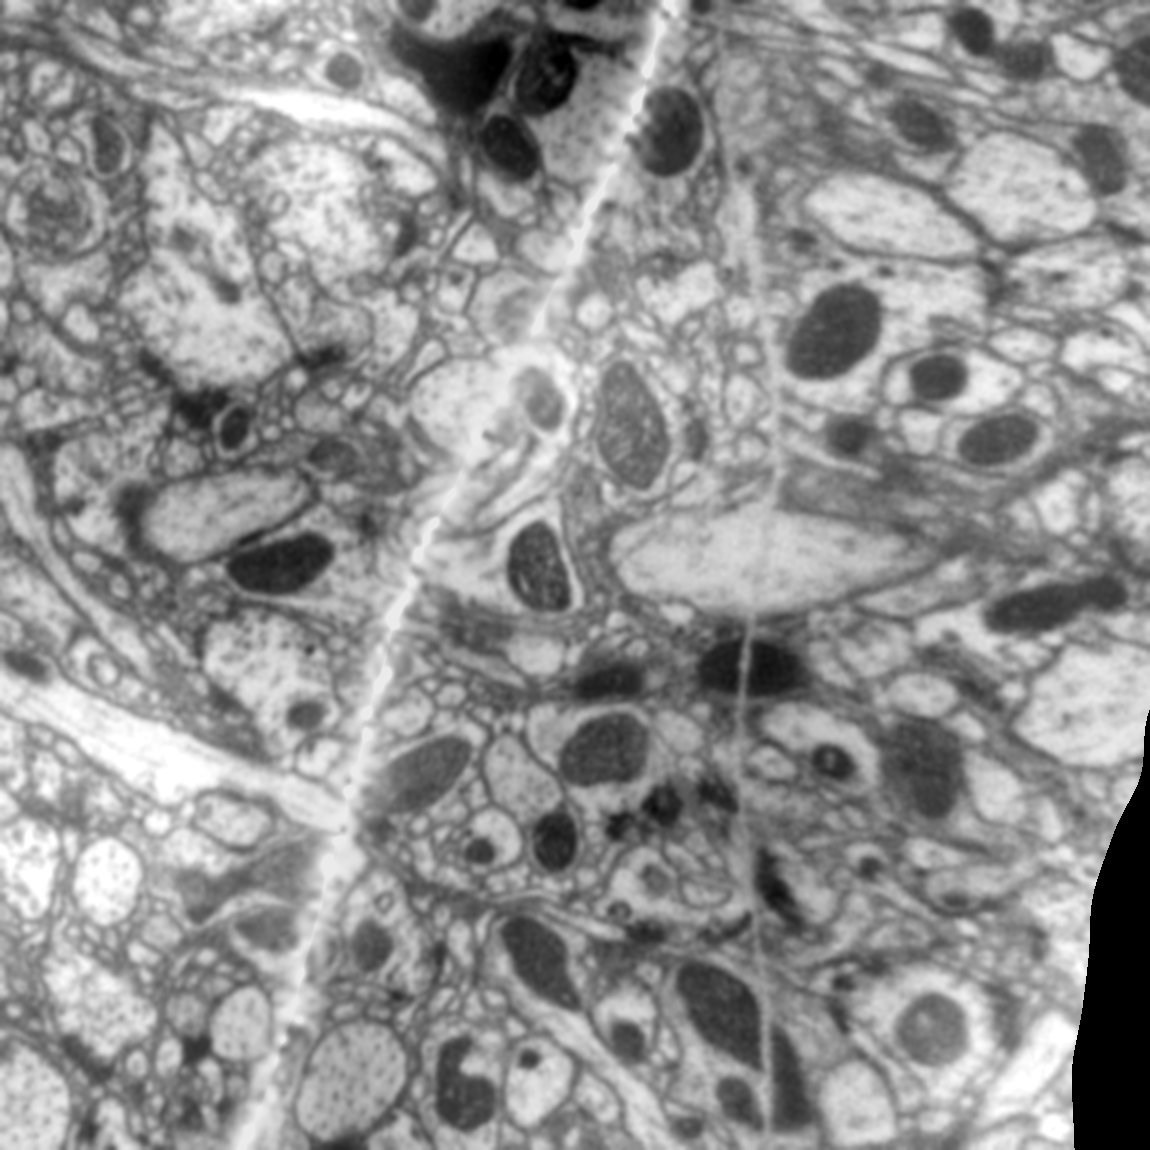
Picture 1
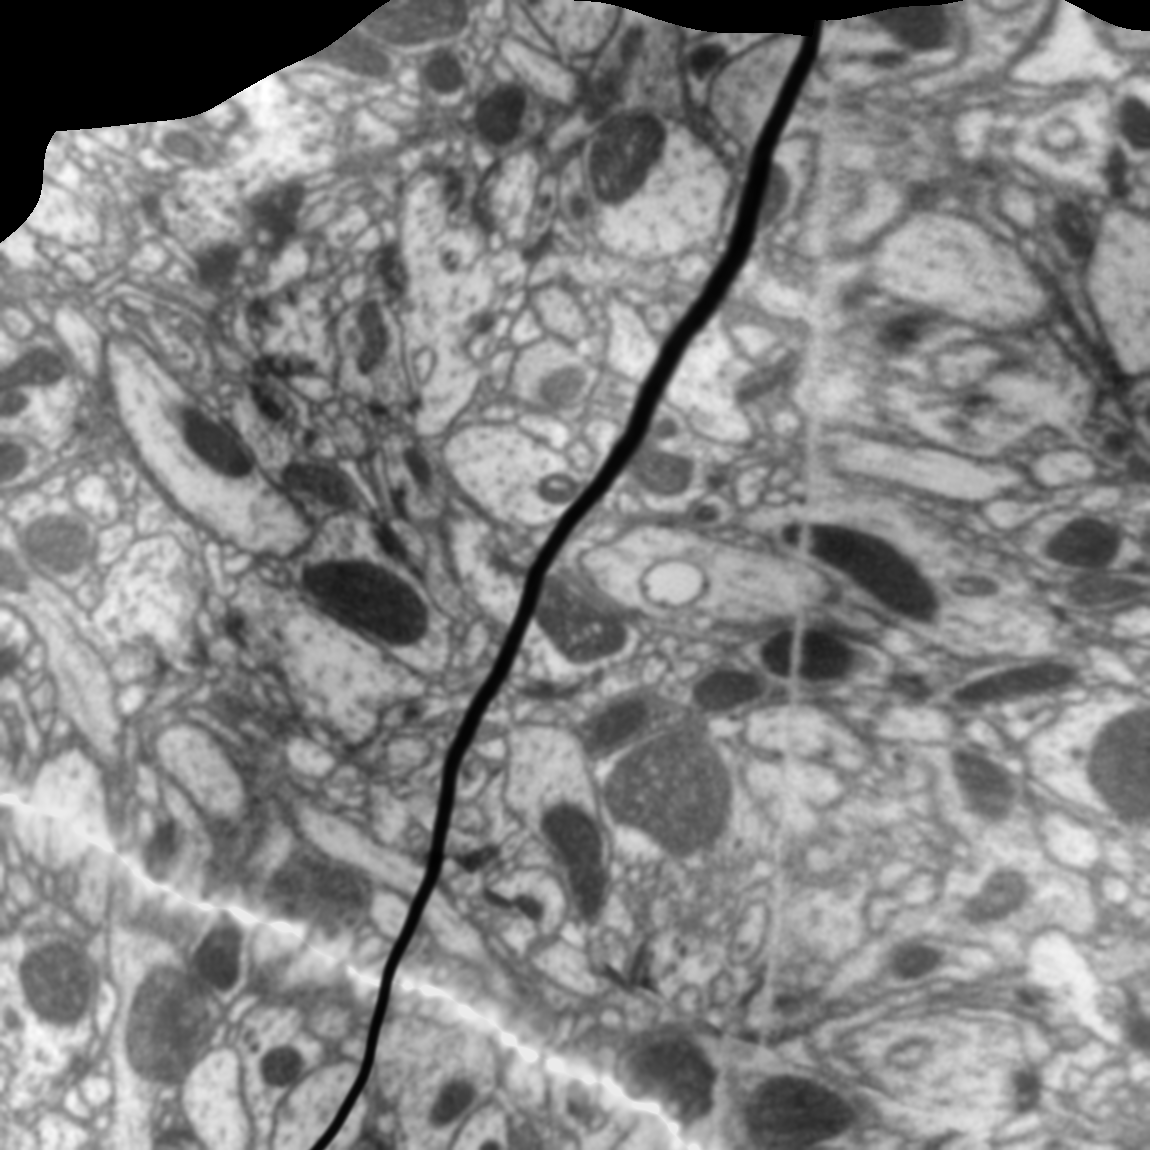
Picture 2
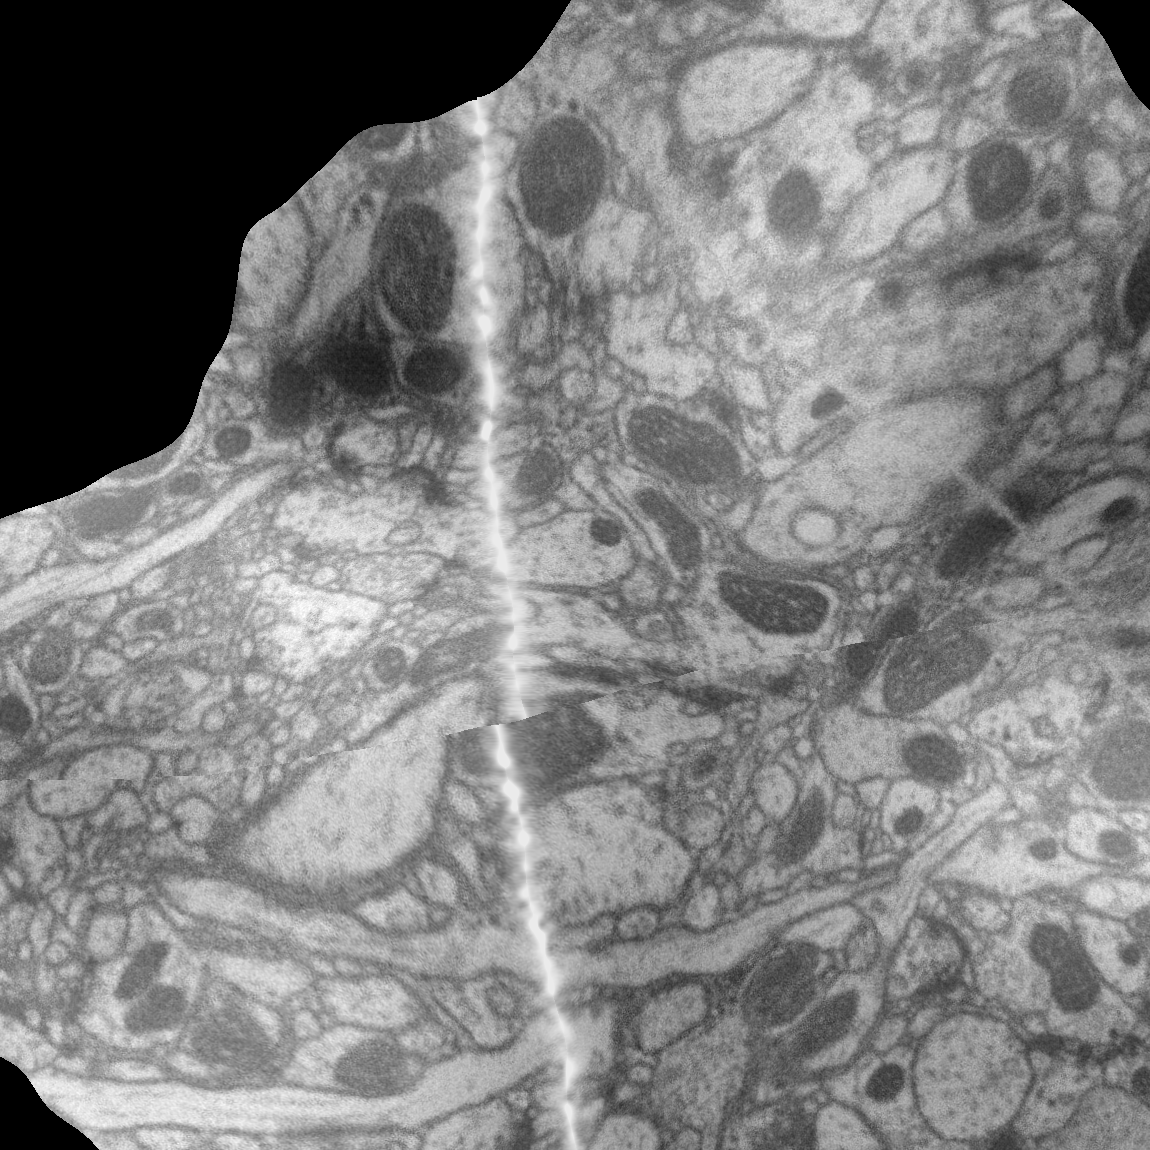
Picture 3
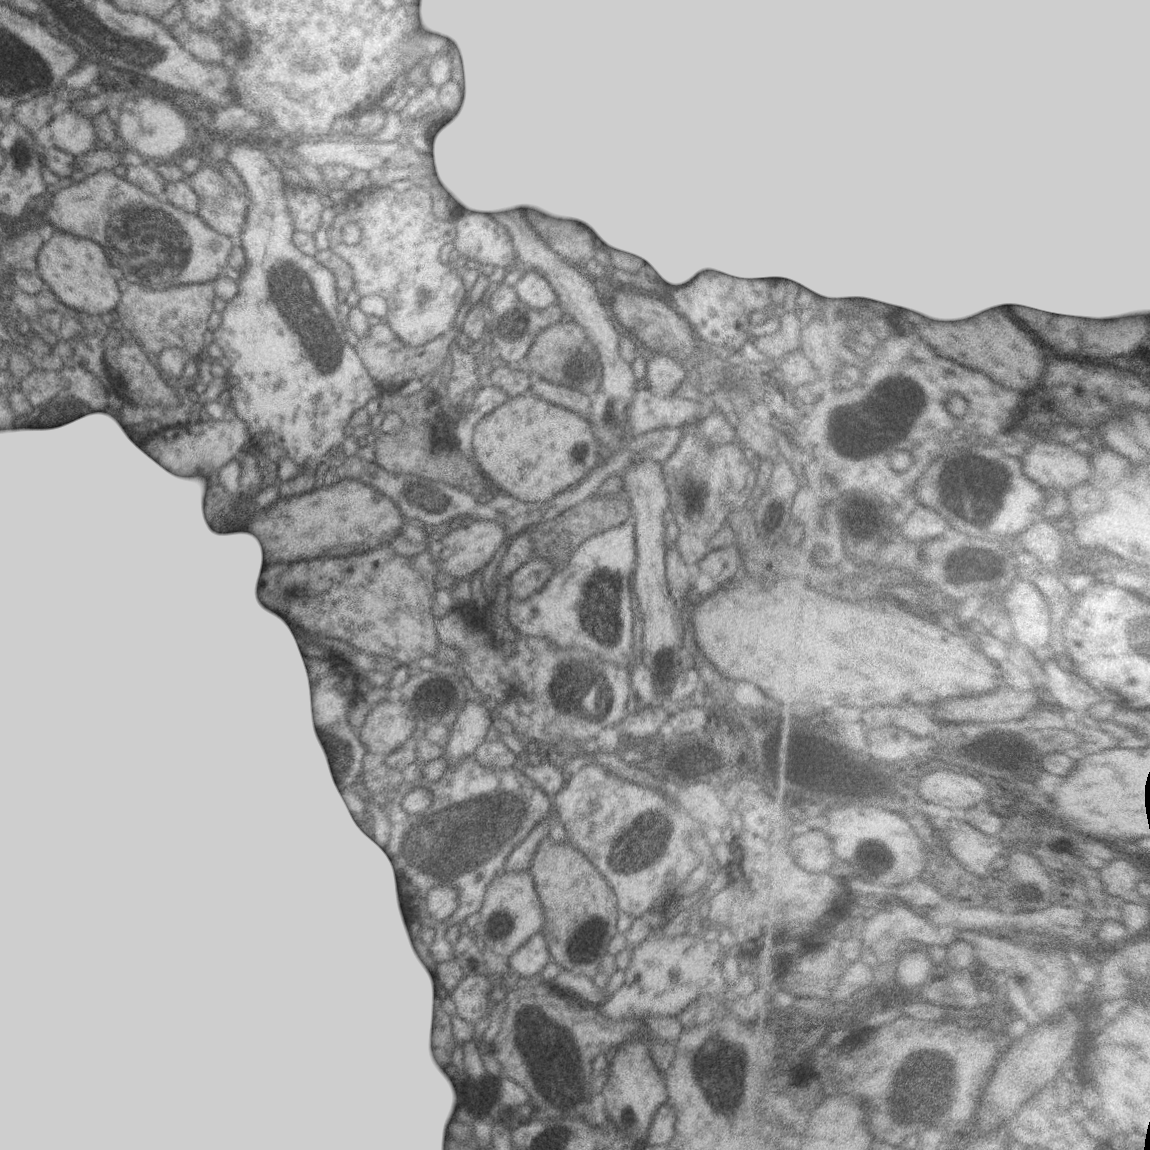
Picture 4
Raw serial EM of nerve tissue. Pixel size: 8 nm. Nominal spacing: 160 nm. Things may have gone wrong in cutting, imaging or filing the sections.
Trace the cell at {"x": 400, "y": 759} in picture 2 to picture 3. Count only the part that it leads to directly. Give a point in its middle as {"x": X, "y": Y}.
{"x": 703, "y": 826}

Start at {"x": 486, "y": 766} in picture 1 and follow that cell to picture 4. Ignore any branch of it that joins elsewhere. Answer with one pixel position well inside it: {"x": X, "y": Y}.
{"x": 579, "y": 917}

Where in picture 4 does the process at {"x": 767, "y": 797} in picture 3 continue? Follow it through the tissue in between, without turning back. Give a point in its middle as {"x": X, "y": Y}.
{"x": 471, "y": 724}

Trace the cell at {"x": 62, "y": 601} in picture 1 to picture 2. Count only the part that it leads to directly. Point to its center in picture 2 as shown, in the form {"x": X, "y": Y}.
{"x": 92, "y": 493}

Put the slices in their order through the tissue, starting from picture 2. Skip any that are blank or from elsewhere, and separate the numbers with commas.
2, 3, 1, 4

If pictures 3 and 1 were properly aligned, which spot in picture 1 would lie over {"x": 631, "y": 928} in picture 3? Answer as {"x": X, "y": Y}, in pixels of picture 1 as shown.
{"x": 249, "y": 716}

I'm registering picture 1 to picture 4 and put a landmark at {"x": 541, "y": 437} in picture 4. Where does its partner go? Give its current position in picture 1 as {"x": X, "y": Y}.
{"x": 485, "y": 396}

